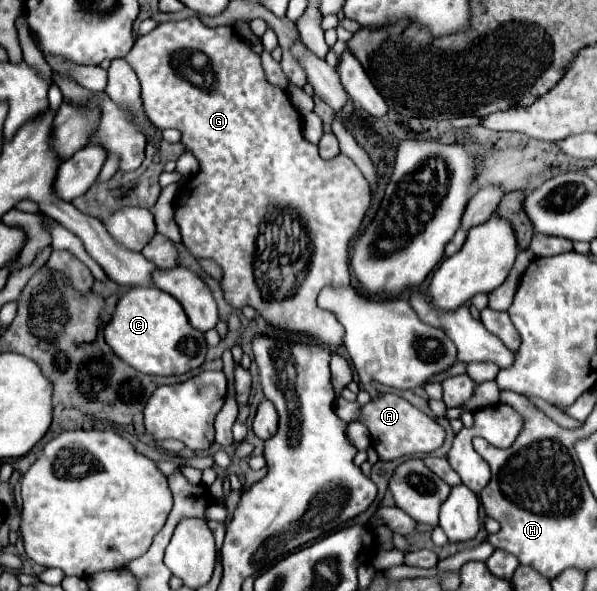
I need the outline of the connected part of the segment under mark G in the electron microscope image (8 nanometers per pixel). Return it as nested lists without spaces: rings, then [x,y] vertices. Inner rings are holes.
[[[199,18],[163,22],[137,38],[125,58],[133,64],[141,82],[147,118],[161,130],[181,130],[181,142],[201,164],[197,176],[179,188],[175,222],[185,248],[193,258],[209,258],[221,266],[223,296],[235,310],[253,306],[273,328],[309,336],[321,346],[339,348],[345,334],[343,326],[331,312],[317,308],[317,296],[327,284],[343,286],[351,280],[351,242],[357,238],[371,204],[369,184],[361,170],[343,154],[331,160],[319,156],[317,146],[303,138],[301,116],[287,92],[267,82],[261,56],[231,26],[209,28]]]

